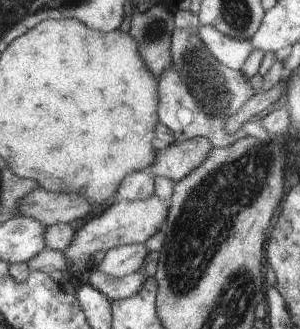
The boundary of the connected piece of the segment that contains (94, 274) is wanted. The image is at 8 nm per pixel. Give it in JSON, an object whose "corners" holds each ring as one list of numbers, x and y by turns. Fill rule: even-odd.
{"corners":[[91,270,88,285,97,288,109,300,115,301,137,295,145,281,147,276,138,271,126,277,111,277,111,275]]}

